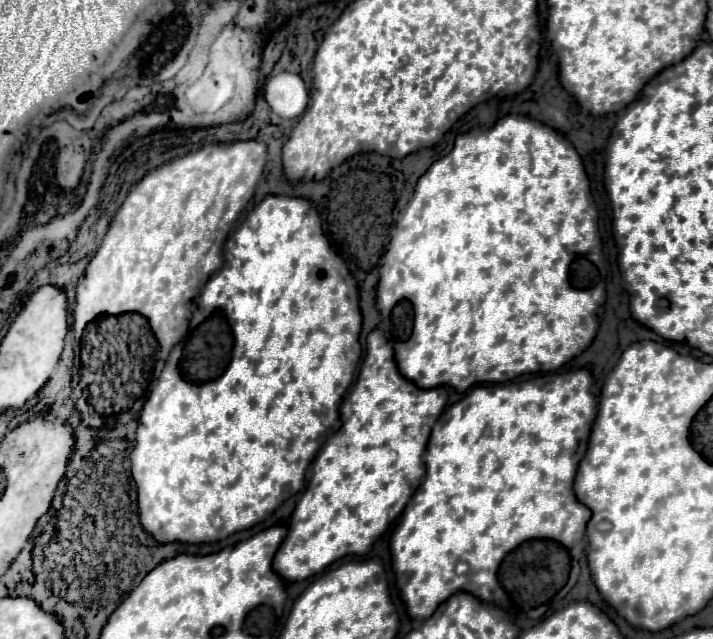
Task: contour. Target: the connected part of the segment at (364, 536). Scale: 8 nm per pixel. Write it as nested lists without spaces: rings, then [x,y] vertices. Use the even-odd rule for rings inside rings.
[[[378,328],[368,334],[366,350],[368,352],[360,366],[358,380],[340,408],[342,426],[316,456],[308,488],[294,508],[290,532],[276,552],[274,570],[284,580],[306,580],[314,574],[320,574],[346,554],[366,554],[374,540],[382,536],[386,528],[402,514],[406,502],[416,492],[426,474],[422,456],[426,452],[430,430],[446,406],[448,386],[422,390],[404,378],[394,362],[394,348],[390,346],[390,340],[386,340]]]

